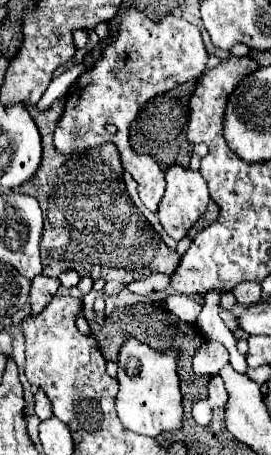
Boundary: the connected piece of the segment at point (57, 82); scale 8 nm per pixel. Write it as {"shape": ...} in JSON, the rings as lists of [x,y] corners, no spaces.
{"shape":[[[75,64],[71,70],[63,72],[61,75],[54,77],[44,93],[44,99],[48,99],[48,105],[53,104],[55,100],[67,95],[67,90],[71,88],[71,84],[75,84],[75,80],[85,72],[83,64]]]}

